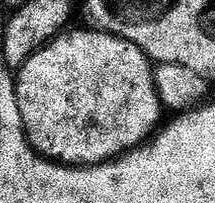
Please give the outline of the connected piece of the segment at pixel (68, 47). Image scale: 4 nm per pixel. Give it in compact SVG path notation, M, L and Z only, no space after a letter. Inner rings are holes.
M95 30L95 32L69 32L67 31L61 36L55 36L49 44L41 45L38 52L32 54L32 58L28 58L28 62L24 62L22 68L17 69L16 91L18 93L20 114L26 127L26 137L33 144L35 150L51 160L71 166L104 165L107 160L113 160L129 152L131 148L137 148L139 144L149 141L152 133L159 127L158 119L164 115L164 109L162 100L159 98L158 91L154 85L155 65L152 63L150 57L146 55L143 48L136 46L131 40L122 39L121 36L114 36L110 32L101 30Z

